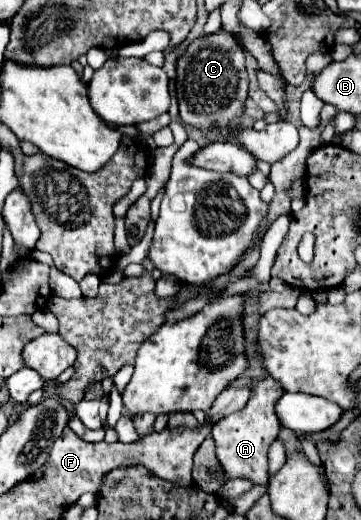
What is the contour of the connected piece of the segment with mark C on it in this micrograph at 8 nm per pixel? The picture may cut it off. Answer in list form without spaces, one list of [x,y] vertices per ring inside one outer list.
[[[227,32],[199,36],[177,60],[177,98],[181,120],[185,124],[201,130],[211,130],[213,126],[229,130],[231,120],[245,110],[247,90],[249,78],[245,70],[245,52]]]

